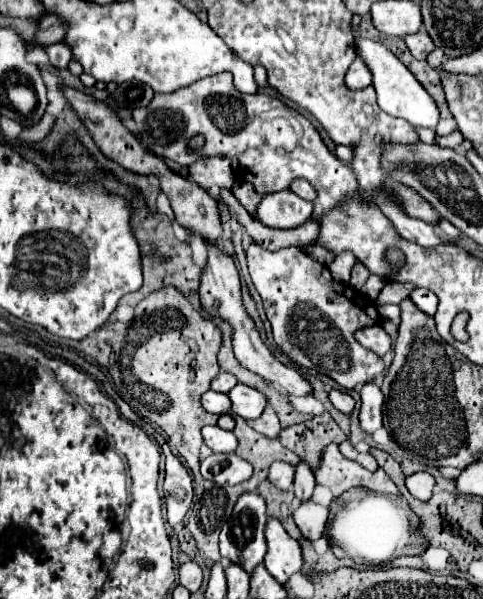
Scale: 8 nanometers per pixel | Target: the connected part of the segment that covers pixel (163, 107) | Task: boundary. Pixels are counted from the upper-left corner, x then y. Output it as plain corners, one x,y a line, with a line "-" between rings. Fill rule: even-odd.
231,73
199,79
175,93
157,93
147,107
135,109
133,113
141,143
155,155
169,157
175,163
191,165
199,157
229,155
233,173
253,183
261,195
289,189
291,179
307,179
319,193
313,217
323,217
331,205
339,205
343,197
357,189
353,169
325,147
319,131
301,113
267,93
239,93
-
195,135
203,135
205,145
199,151
189,151
189,141

